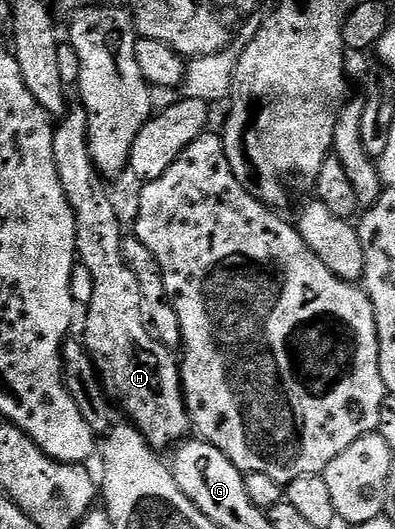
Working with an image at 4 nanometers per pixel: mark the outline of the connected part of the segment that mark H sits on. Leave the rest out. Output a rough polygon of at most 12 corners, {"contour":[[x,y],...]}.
{"contour":[[86,111],[52,138],[96,282],[86,349],[151,448],[192,428],[180,364],[148,327]]}

